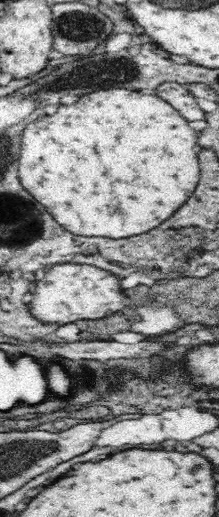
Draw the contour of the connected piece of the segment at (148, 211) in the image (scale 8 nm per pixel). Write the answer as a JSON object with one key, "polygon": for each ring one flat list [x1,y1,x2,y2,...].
{"polygon":[[108,88,79,96,75,104,59,105,57,106,57,114,44,114,39,117,39,120,27,124,24,128,20,144,21,158,19,158,18,170,21,185,31,196,35,196,35,200,39,200,47,208,47,212,51,213,53,219,57,220,64,230,69,230,75,235,89,238,122,239,153,230,163,220,167,220,181,204,187,202,200,181,200,164,197,153,198,132,189,127,188,120,177,109,173,108,173,105,156,94,143,94,141,91,127,88]]}

